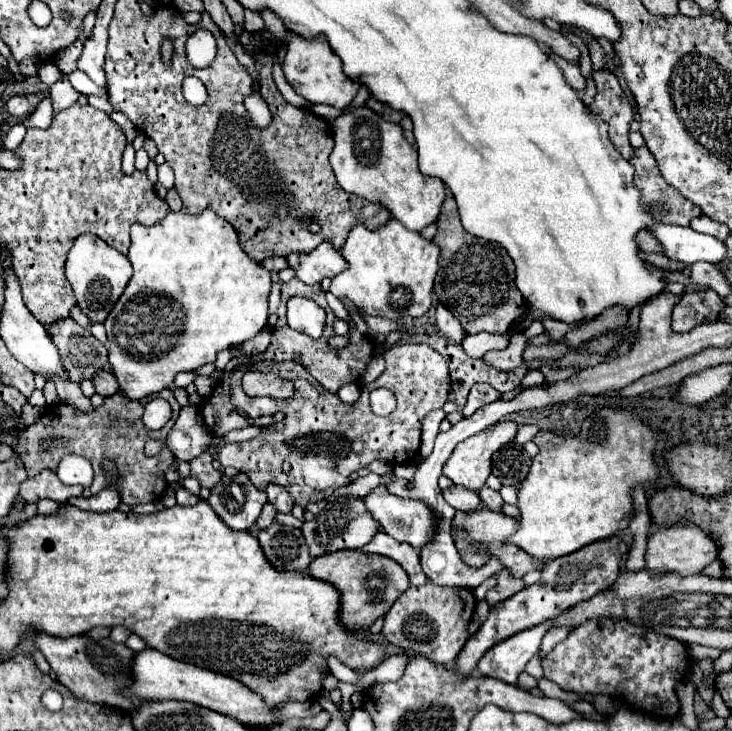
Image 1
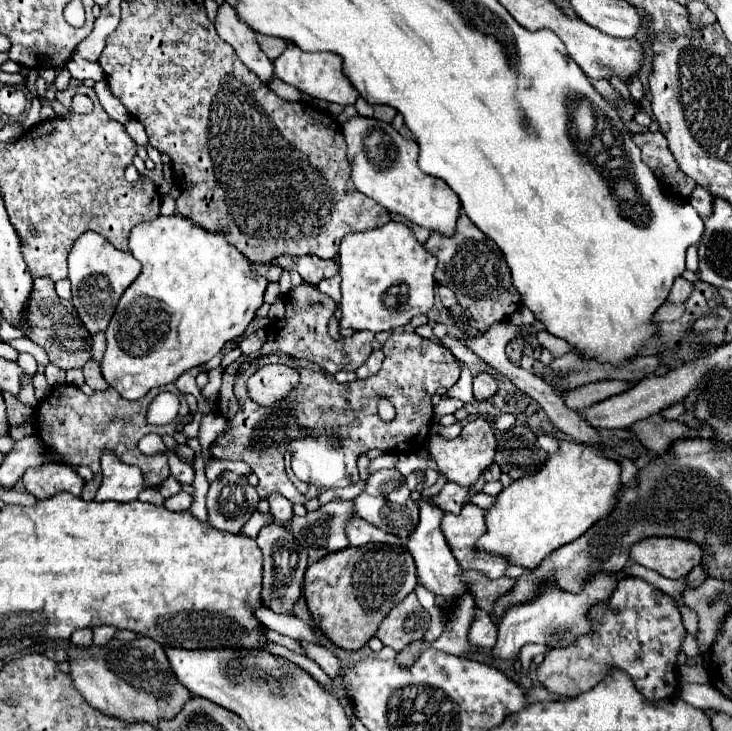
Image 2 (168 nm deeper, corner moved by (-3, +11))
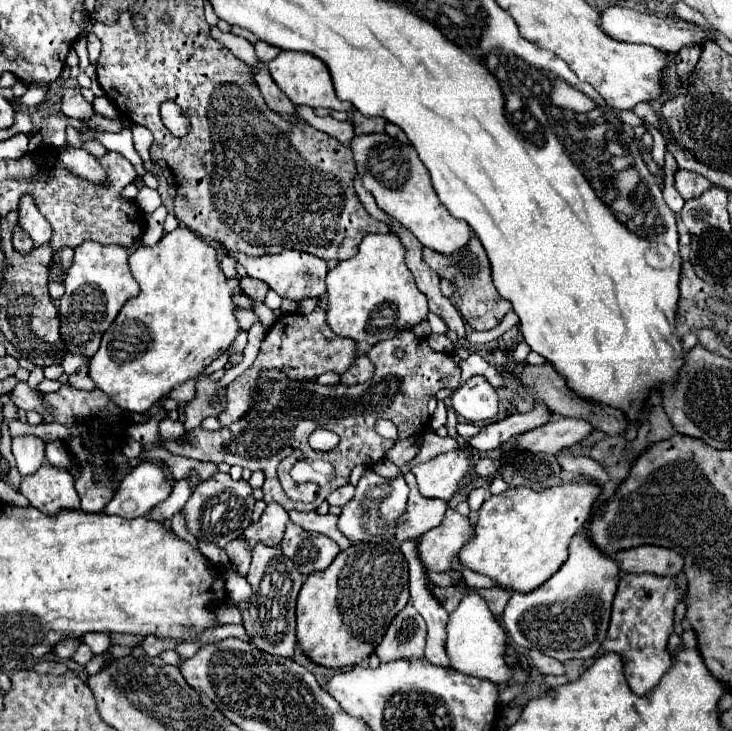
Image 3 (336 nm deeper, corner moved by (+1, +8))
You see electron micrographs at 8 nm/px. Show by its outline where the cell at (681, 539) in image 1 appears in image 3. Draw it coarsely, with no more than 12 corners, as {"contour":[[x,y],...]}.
{"contour":[[656,545],[618,551],[624,573],[678,575],[678,553]]}

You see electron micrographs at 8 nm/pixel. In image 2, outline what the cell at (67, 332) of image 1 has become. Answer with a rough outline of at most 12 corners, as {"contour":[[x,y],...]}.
{"contour":[[34,280],[30,340],[62,370],[84,368],[92,334],[52,280]]}

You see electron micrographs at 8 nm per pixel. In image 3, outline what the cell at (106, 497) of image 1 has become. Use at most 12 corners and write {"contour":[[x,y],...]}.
{"contour":[[156,461],[122,479],[104,511],[144,517],[168,499],[172,479]]}

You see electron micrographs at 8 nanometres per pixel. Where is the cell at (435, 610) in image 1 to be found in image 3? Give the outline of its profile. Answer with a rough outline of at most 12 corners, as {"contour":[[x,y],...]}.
{"contour":[[408,603],[388,627],[382,663],[422,659],[426,623]]}

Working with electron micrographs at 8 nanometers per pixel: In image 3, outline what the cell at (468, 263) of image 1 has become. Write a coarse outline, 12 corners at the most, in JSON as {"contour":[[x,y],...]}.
{"contour":[[476,237],[424,261],[454,285],[454,303],[476,331],[500,325],[512,305],[496,293]]}

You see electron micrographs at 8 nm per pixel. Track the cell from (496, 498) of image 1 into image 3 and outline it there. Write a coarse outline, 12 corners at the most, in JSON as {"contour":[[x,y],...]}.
{"contour":[[490,457],[476,461],[474,469],[480,477],[490,477],[496,465]]}

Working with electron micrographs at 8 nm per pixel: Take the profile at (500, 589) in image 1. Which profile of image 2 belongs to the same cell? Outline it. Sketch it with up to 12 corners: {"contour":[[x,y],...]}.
{"contour":[[476,570],[464,572],[464,582],[476,604],[490,612],[494,600],[510,592],[514,578],[488,580]]}

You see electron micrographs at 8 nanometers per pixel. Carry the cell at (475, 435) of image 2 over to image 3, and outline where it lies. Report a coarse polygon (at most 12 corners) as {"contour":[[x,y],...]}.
{"contour":[[464,449],[410,471],[420,493],[448,501],[468,475]]}

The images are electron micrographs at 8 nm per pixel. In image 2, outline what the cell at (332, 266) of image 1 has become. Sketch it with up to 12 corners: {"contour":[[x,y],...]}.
{"contour":[[278,256],[274,264],[296,270],[310,284],[336,276],[338,260]]}

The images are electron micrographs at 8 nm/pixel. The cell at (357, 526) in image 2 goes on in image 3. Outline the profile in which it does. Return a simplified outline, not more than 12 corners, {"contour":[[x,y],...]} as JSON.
{"contour":[[290,511],[290,521],[306,531],[324,533],[342,549],[352,543],[338,531],[332,513]]}

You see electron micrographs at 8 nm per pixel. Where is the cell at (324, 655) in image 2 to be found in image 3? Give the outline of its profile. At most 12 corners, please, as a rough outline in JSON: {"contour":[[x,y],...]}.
{"contour":[[258,543],[242,625],[260,651],[292,657],[304,577]]}

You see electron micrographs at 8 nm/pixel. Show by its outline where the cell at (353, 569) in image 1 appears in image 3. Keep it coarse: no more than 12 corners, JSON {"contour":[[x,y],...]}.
{"contour":[[392,541],[306,577],[296,639],[316,665],[374,653],[408,603]]}

